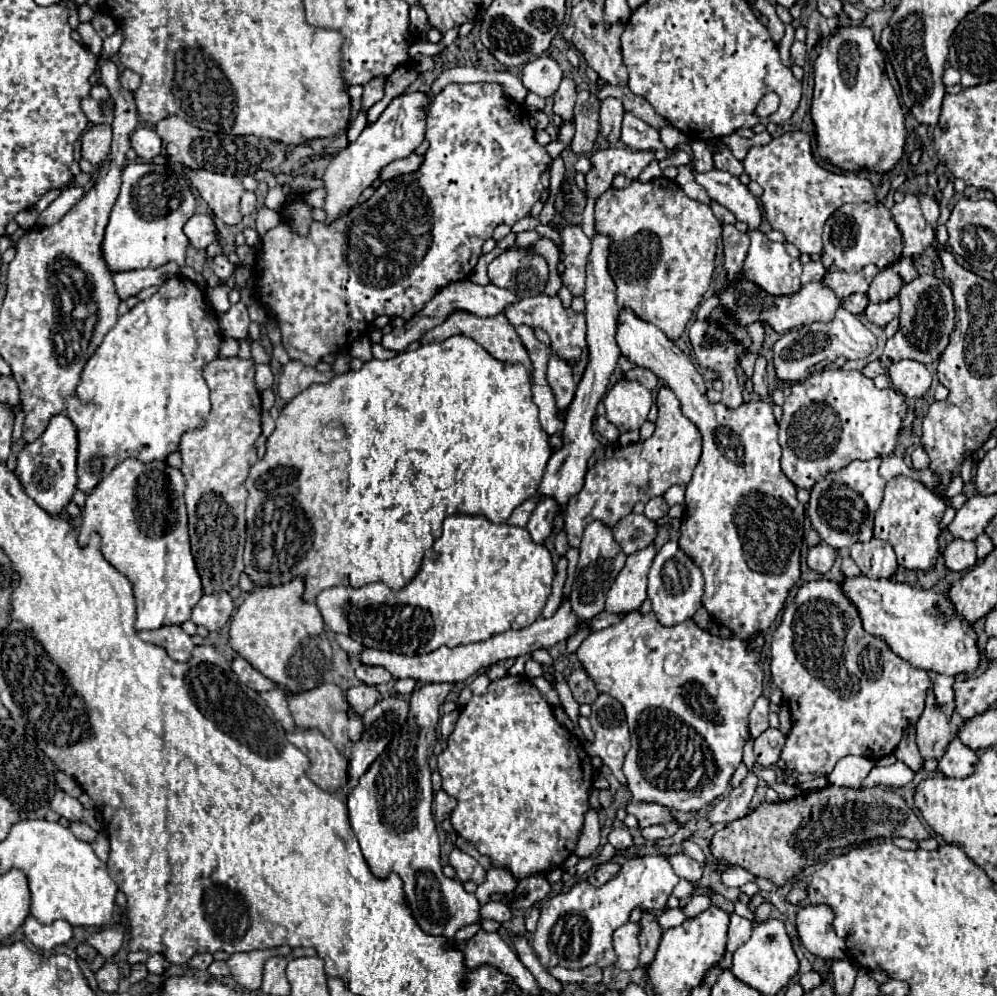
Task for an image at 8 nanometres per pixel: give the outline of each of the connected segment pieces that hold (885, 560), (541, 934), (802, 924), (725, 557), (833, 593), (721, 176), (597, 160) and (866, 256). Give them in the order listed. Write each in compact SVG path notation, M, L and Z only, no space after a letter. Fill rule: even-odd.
M876 537L868 543L852 545L850 557L860 567L862 575L866 575L870 579L888 579L894 575L894 571L898 567L894 549Z
M644 855L626 861L620 873L602 887L592 887L588 881L576 883L566 893L560 893L542 905L538 927L532 933L532 949L546 969L584 969L588 965L608 967L616 959L612 933L628 923L630 911L636 907L652 913L662 911L678 881L678 875L664 855Z
M802 905L796 915L796 929L804 947L822 959L846 959L846 945L832 927L834 913L822 905Z
M624 309L624 311L620 313L620 325L618 325L616 341L618 341L618 345L620 345L622 355L626 355L630 363L650 369L654 375L658 375L658 379L660 379L662 383L666 383L666 385L676 393L676 397L678 397L678 401L680 401L680 405L682 405L684 417L688 417L688 419L698 427L700 435L702 435L702 447L704 447L704 449L702 449L702 457L700 457L700 463L698 463L698 467L696 467L696 471L694 471L694 475L692 475L692 479L690 479L690 483L688 483L688 487L686 487L686 501L684 501L686 515L684 515L682 527L680 527L680 549L684 549L684 551L694 559L694 563L702 569L702 573L704 573L706 589L704 589L702 605L706 607L706 611L708 611L716 621L720 621L722 625L726 625L726 627L732 631L734 637L746 641L746 639L750 639L756 631L766 631L766 629L774 623L778 611L784 607L784 603L786 603L786 599L788 599L790 587L800 579L800 547L802 547L802 535L804 535L804 505L796 499L796 487L794 487L794 483L792 483L792 481L782 473L782 469L780 469L782 447L780 447L780 443L778 443L778 423L776 423L774 413L772 413L772 403L758 399L758 401L742 403L742 405L736 407L736 409L730 409L730 407L726 407L724 403L710 403L708 397L706 397L704 379L702 379L702 375L698 373L698 369L696 369L696 365L692 363L692 359L690 359L682 349L678 349L676 343L672 343L656 325L638 319L630 309ZM736 521L740 521L740 525L746 525L742 533L738 531L738 523L736 523Z
M818 579L818 581L808 581L804 583L794 601L790 605L784 607L784 613L782 613L782 621L778 625L778 629L774 631L774 637L772 637L772 681L782 689L784 697L786 697L786 703L790 707L790 715L792 715L792 731L788 733L786 737L786 745L780 753L780 759L786 763L786 771L782 771L784 775L784 783L788 783L788 777L792 777L792 773L800 773L800 775L830 775L830 771L834 769L834 765L846 757L846 755L864 755L872 761L878 761L880 757L886 757L890 755L896 745L900 743L902 735L904 735L904 729L908 727L908 723L916 723L916 719L922 715L924 711L924 701L926 701L926 691L932 689L932 677L928 671L922 671L922 669L914 669L908 661L900 659L890 647L886 641L870 635L864 631L862 627L862 619L858 615L858 609L854 607L854 603L850 603L850 599L846 599L846 595L842 595L842 587L840 583L836 581L828 581L828 579ZM818 623L824 623L826 627L822 629L808 629L808 627L816 627Z
M694 169L692 173L694 173L696 183L700 183L714 201L724 205L730 213L734 213L738 221L748 223L750 229L760 227L762 223L760 203L748 191L748 187L738 181L738 177L726 171L718 171L718 169L712 169L708 173L700 173Z
M632 149L599 150L590 157L590 171L586 173L586 207L582 213L582 231L588 239L594 239L594 203L596 199L612 187L616 175L626 175L638 179L638 175L652 163L652 151L632 151Z
M846 203L838 207L838 211L834 211L834 215L830 215L830 219L824 223L822 241L824 253L832 257L838 269L848 273L860 271L868 263L888 267L902 255L902 235L884 203Z

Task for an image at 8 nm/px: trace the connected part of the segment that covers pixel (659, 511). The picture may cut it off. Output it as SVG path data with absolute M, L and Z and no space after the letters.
M654 497L654 499L650 499L650 501L646 503L644 515L646 515L648 519L658 521L658 519L662 519L666 513L668 513L668 505L666 505L664 497Z

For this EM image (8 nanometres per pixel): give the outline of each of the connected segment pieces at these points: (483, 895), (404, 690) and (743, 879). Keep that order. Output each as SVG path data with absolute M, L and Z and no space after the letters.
M492 867L486 873L486 881L482 885L478 885L474 895L482 905L486 905L490 901L490 895L494 895L494 893L512 893L516 887L518 887L518 879L514 875L510 875L510 869Z
M398 679L394 685L394 693L396 695L412 695L416 683L418 683L416 679Z
M726 867L722 873L722 883L728 887L742 887L748 881L754 881L754 875L742 867Z

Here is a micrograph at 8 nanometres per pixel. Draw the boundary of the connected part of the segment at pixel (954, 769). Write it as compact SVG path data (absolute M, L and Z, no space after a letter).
M956 737L948 745L946 755L938 761L938 771L942 771L946 777L964 779L974 773L976 765L978 765L978 753L962 745L960 739Z

